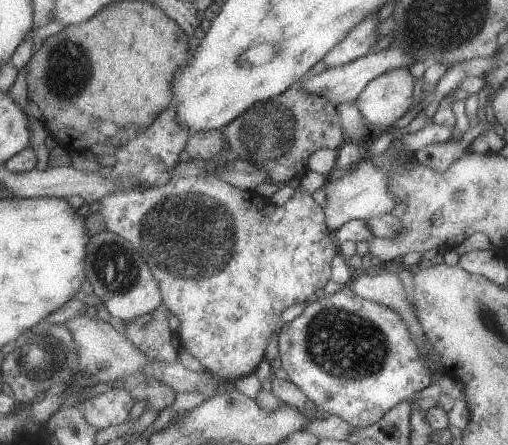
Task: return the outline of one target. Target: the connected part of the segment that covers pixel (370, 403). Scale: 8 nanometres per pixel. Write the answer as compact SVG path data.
M349 286L303 305L299 318L285 324L280 331L281 360L290 380L325 414L337 415L352 427L363 428L379 422L388 410L399 402L411 402L434 381L425 352L411 340L399 312L361 298Z

